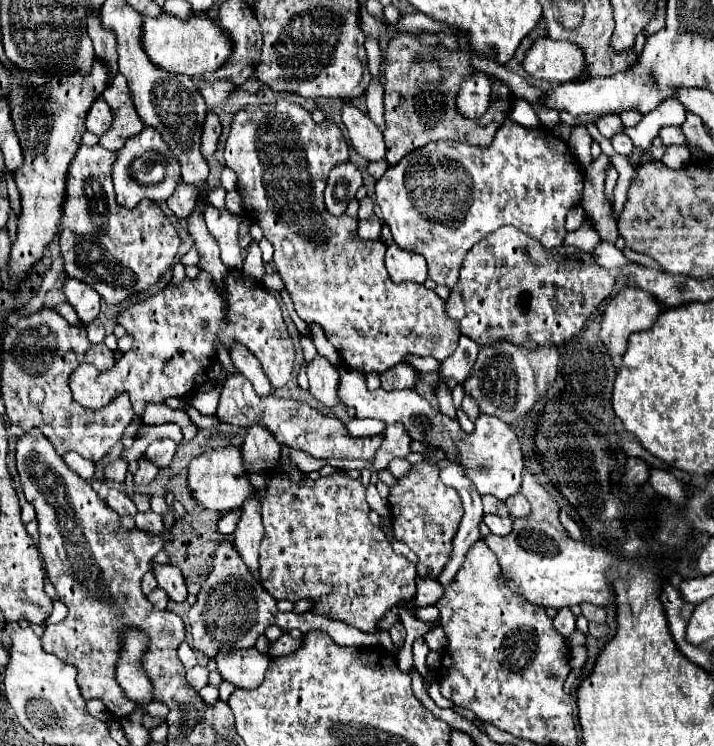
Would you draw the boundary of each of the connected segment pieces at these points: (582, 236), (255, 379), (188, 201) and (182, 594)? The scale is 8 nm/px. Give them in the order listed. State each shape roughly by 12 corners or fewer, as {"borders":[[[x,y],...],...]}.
{"borders":[[[586,217],[578,231],[566,235],[564,245],[590,253],[598,241]],[[234,345],[236,369],[254,385],[258,395],[272,391],[258,359]],[[178,187],[166,205],[176,217],[186,219],[194,209],[198,191]],[[152,565],[158,587],[174,603],[186,601],[186,583],[172,565]]]}

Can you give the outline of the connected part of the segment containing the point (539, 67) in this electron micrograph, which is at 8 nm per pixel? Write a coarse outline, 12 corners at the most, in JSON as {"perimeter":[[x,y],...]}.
{"perimeter":[[542,37],[524,69],[550,83],[580,77],[578,45]]}

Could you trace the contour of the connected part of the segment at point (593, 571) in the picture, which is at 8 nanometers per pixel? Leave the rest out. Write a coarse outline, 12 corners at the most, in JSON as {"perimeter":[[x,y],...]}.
{"perimeter":[[524,473],[532,515],[488,535],[510,589],[540,607],[610,605],[612,557],[574,541]]}

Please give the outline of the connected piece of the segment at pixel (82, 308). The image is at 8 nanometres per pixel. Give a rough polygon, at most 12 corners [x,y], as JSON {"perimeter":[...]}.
{"perimeter":[[66,279],[64,293],[82,323],[98,317],[100,297],[90,285]]}

